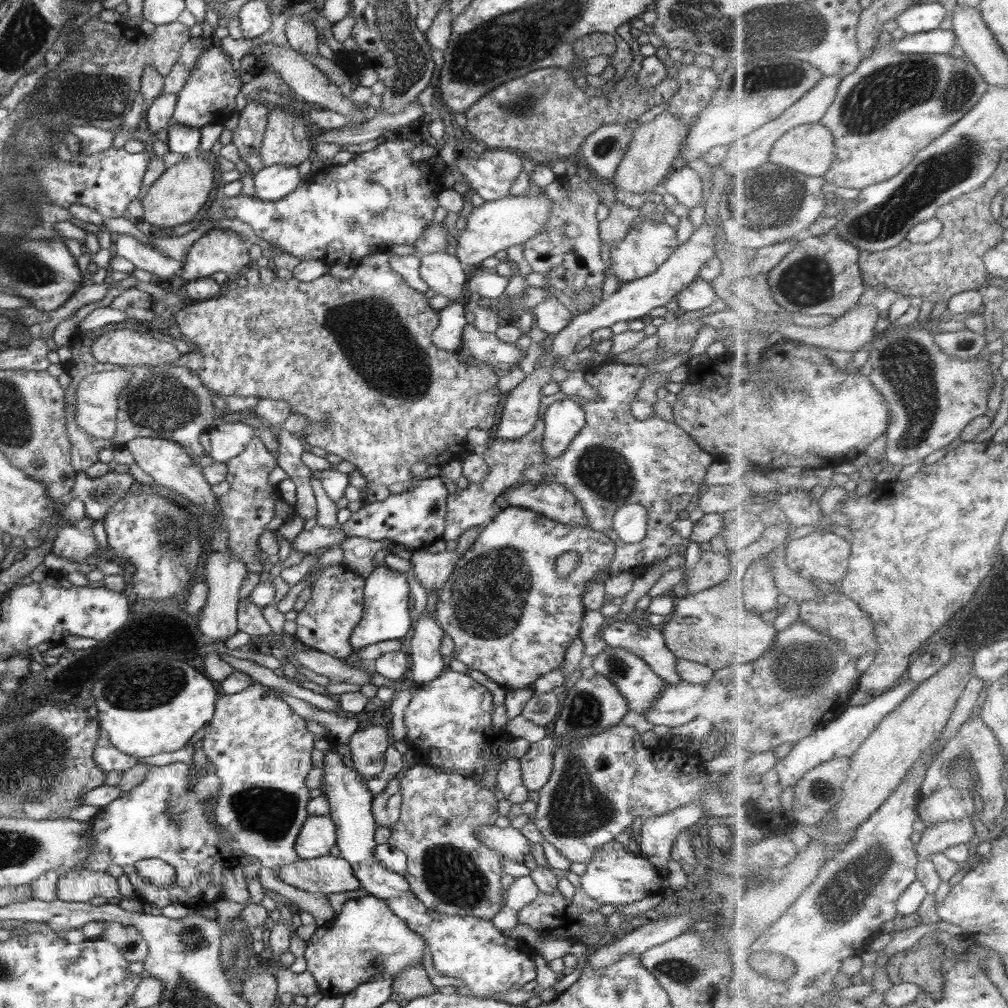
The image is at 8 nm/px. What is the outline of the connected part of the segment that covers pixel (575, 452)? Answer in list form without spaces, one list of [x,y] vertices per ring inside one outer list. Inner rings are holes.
[[[604,362],[589,367],[585,372],[585,379],[598,391],[598,396],[596,396],[594,402],[581,402],[585,412],[586,424],[574,437],[564,454],[559,455],[558,458],[548,458],[540,450],[545,427],[542,418],[544,418],[548,406],[563,398],[564,394],[558,391],[552,395],[542,396],[539,412],[541,418],[536,421],[534,429],[522,438],[518,438],[518,440],[498,438],[488,442],[488,449],[482,454],[490,468],[488,475],[479,483],[469,483],[468,488],[458,489],[456,492],[449,494],[445,515],[446,527],[442,540],[445,542],[454,540],[463,536],[463,533],[472,527],[488,525],[503,510],[496,503],[498,496],[524,482],[540,482],[562,484],[581,504],[587,527],[596,532],[610,535],[610,538],[616,543],[615,556],[608,569],[610,575],[631,573],[634,576],[639,576],[654,562],[665,560],[676,551],[685,552],[690,540],[683,539],[671,527],[671,524],[679,519],[679,513],[682,510],[692,507],[692,497],[706,488],[706,474],[714,461],[714,457],[702,450],[694,442],[694,439],[674,422],[668,422],[668,420],[660,417],[648,420],[636,420],[634,418],[630,405],[642,386],[647,372],[648,374],[656,372],[654,364],[650,363],[646,367],[643,364],[636,366]],[[627,504],[640,504],[647,512],[647,536],[642,542],[638,542],[639,544],[627,544],[621,541],[618,534],[613,530],[613,519],[616,512]]]

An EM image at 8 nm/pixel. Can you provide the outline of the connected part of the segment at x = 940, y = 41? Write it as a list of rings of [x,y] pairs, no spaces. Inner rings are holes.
[[[938,28],[928,33],[908,33],[902,40],[893,42],[893,48],[903,54],[950,54],[956,43],[959,43],[959,39],[954,29]]]

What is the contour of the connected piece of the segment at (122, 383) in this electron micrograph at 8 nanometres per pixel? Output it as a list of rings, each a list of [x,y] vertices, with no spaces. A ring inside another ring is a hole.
[[[124,367],[87,374],[76,387],[74,420],[78,428],[82,428],[86,434],[97,439],[112,438],[114,432],[116,432],[118,400],[120,400],[122,391],[126,389],[130,377],[132,377],[132,372],[125,370]]]

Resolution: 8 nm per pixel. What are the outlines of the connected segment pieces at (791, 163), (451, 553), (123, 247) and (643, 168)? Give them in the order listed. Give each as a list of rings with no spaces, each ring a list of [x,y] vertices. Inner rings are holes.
[[[820,123],[803,124],[789,130],[775,145],[771,162],[796,169],[810,176],[826,176],[837,161],[837,142],[833,130]]]
[[[424,549],[410,551],[410,561],[414,564],[414,576],[418,582],[426,589],[429,594],[433,590],[437,593],[442,590],[446,580],[451,578],[452,572],[455,570],[456,564],[461,562],[460,554],[457,550],[444,550],[438,554],[427,553]]]
[[[120,234],[117,236],[116,249],[113,256],[130,260],[134,268],[146,270],[153,274],[154,280],[164,284],[168,279],[176,274],[176,270],[181,269],[181,261],[164,256],[156,251],[152,246],[140,242],[130,234]]]
[[[664,111],[651,122],[645,122],[634,130],[634,137],[629,143],[628,151],[624,154],[621,163],[616,168],[616,174],[610,182],[615,190],[632,191],[635,193],[654,192],[658,184],[674,169],[673,164],[679,158],[681,144],[685,140],[686,121],[680,115]]]

